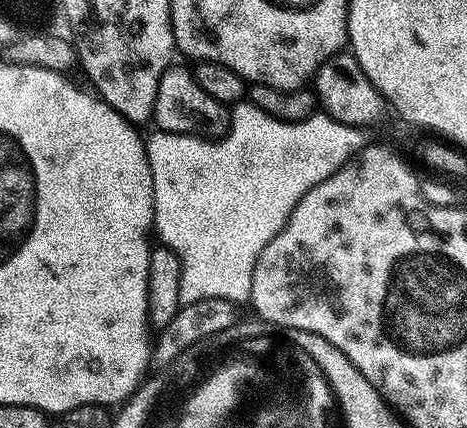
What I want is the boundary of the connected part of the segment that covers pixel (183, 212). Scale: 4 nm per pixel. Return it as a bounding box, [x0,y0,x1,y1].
[146,99,369,305]

